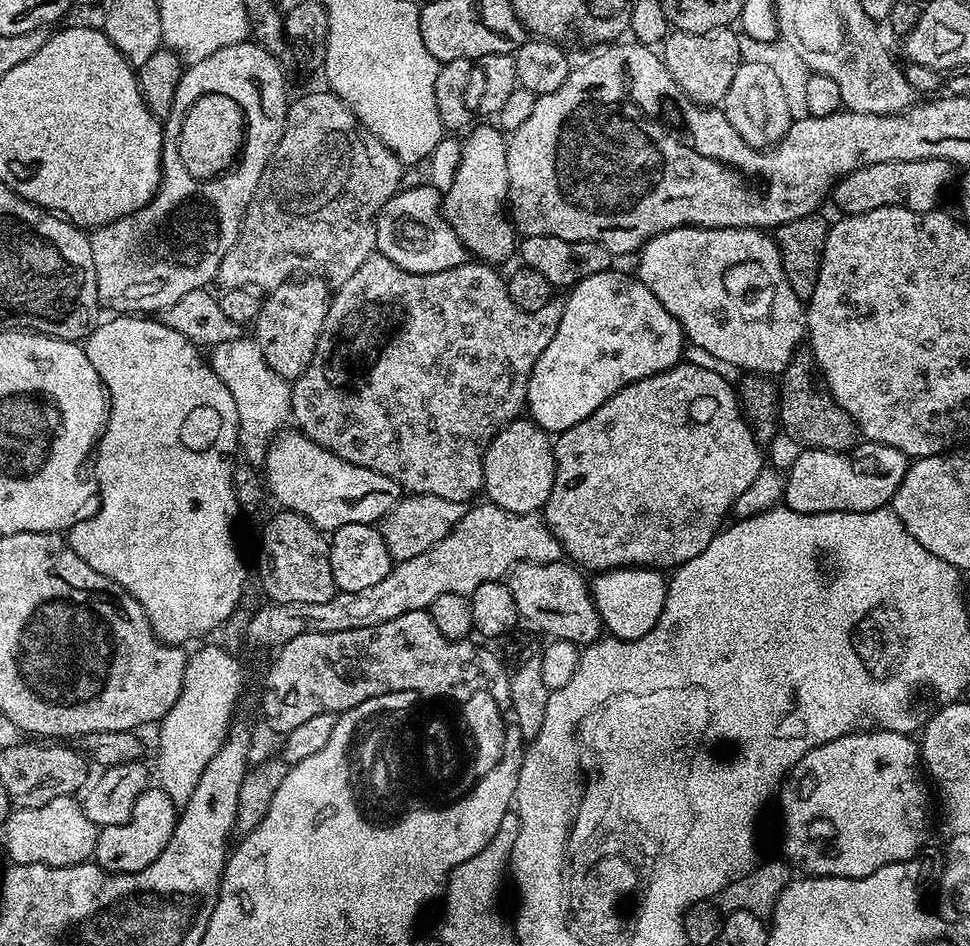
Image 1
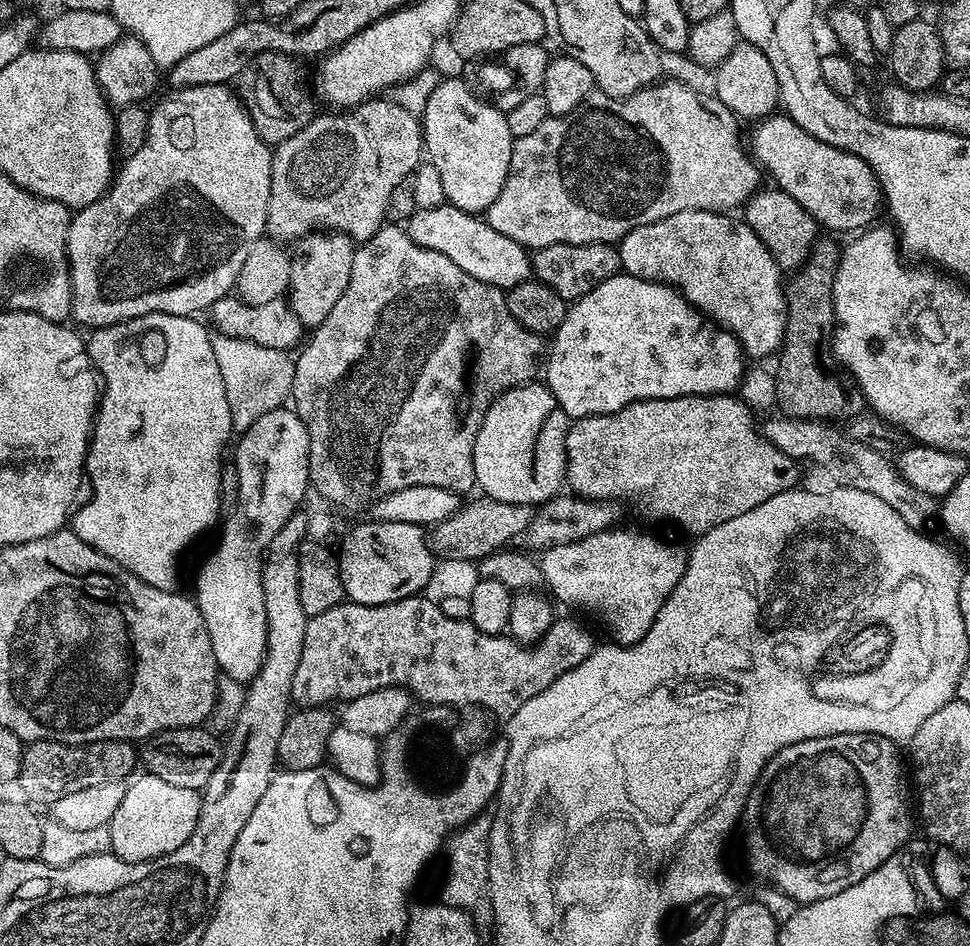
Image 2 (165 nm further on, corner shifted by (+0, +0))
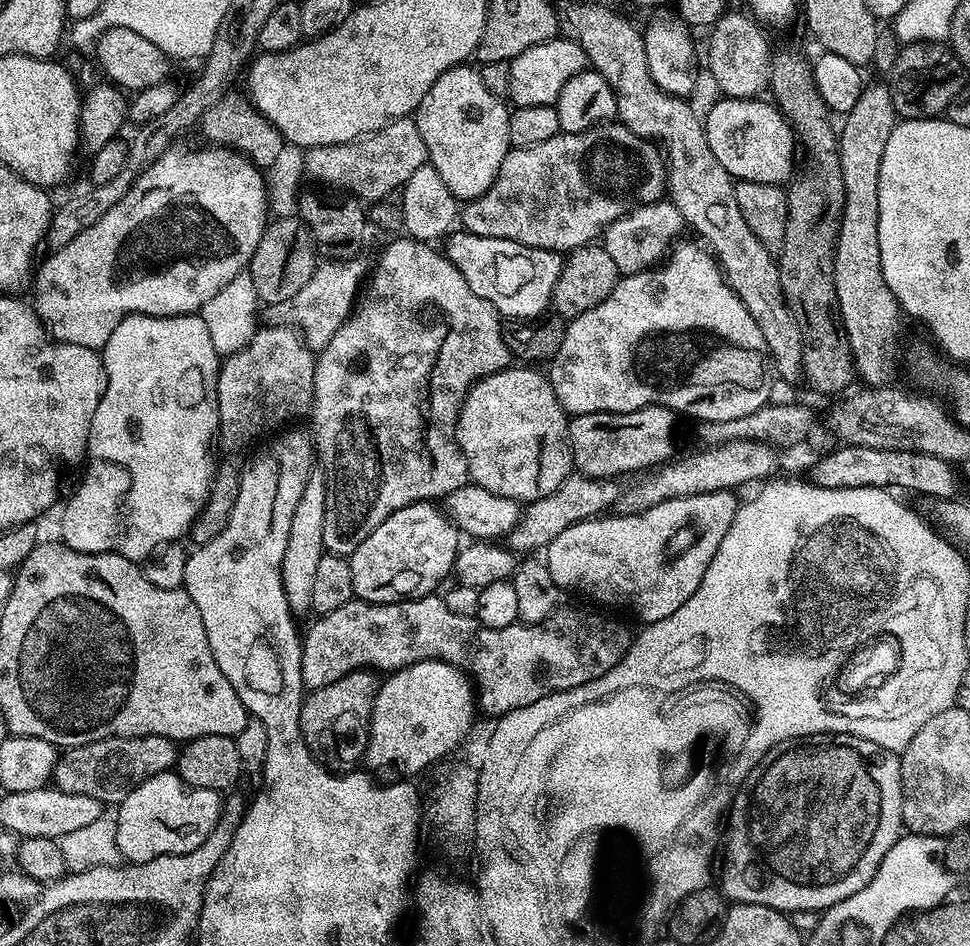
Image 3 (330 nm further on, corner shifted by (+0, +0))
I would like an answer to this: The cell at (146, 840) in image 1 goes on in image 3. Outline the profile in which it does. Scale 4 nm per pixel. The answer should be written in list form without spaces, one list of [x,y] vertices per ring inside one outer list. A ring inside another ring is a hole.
[[[175,771],[163,772],[138,786],[115,809],[118,850],[133,864],[150,862],[159,856],[186,854],[210,838],[222,815],[221,793],[191,788]]]

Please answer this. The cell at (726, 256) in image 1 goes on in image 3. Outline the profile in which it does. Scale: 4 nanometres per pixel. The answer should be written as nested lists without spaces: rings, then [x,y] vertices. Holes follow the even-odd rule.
[[[669,200],[638,204],[604,229],[602,247],[606,254],[610,254],[610,258],[614,258],[614,266],[618,266],[621,274],[645,272],[648,267],[663,259],[673,243],[672,238],[683,226],[681,212]]]

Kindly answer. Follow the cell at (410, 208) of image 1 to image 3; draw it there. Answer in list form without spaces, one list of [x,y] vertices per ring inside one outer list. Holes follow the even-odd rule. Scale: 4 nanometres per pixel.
[[[456,231],[447,237],[446,255],[462,278],[466,278],[470,290],[478,294],[478,298],[486,298],[486,302],[494,305],[501,317],[515,318],[520,322],[535,321],[549,311],[552,291],[564,269],[565,261],[561,253],[522,246],[502,238],[486,238],[473,232]]]

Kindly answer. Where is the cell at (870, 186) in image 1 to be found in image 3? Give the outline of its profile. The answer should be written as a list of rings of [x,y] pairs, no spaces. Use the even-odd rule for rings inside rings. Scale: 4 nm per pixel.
[[[719,99],[702,120],[706,142],[710,142],[714,158],[718,158],[718,162],[722,162],[722,166],[726,166],[726,170],[737,181],[750,180],[783,185],[794,172],[794,133],[775,103],[760,99]]]

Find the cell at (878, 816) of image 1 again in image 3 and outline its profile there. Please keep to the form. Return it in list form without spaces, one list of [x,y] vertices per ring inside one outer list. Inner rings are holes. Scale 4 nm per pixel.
[[[836,734],[831,737],[832,744],[816,744],[820,742],[813,742],[811,739],[804,738],[798,740],[787,740],[781,744],[775,745],[769,752],[764,755],[760,761],[754,766],[754,770],[750,770],[748,777],[744,779],[743,784],[736,789],[736,794],[732,798],[730,811],[726,816],[726,828],[728,824],[728,841],[723,841],[722,852],[724,848],[724,865],[720,868],[720,884],[718,888],[721,893],[729,901],[738,904],[757,904],[758,906],[770,906],[774,910],[785,914],[793,914],[792,912],[816,912],[815,914],[823,913],[824,909],[832,908],[838,902],[842,902],[846,898],[850,898],[850,894],[858,894],[858,890],[862,890],[874,878],[874,874],[878,870],[878,866],[882,862],[882,858],[886,858],[886,854],[895,846],[897,840],[902,835],[902,786],[900,785],[900,758],[899,755],[890,750],[886,750],[882,746],[878,746],[874,742],[870,742],[866,738],[858,738],[857,736],[845,736],[843,734]]]

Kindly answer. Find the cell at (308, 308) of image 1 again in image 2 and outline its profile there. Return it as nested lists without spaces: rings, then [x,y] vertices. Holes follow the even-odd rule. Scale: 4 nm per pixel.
[[[321,230],[299,237],[294,247],[290,252],[292,261],[286,299],[305,329],[315,330],[330,310],[334,310],[338,298],[342,298],[342,290],[346,290],[346,282],[350,282],[350,266],[354,266],[357,245],[345,232]]]

